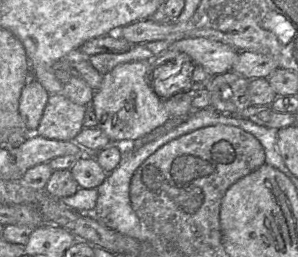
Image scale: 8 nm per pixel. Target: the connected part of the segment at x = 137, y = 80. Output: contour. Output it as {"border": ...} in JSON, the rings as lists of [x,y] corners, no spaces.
{"border":[[[134,61],[117,65],[103,75],[102,84],[95,91],[91,106],[95,112],[98,128],[123,149],[125,143],[143,137],[163,125],[169,118],[163,101],[154,93],[151,83],[151,61]]]}

